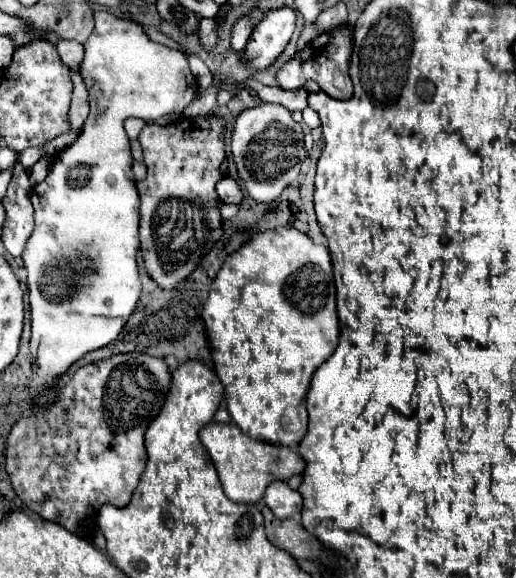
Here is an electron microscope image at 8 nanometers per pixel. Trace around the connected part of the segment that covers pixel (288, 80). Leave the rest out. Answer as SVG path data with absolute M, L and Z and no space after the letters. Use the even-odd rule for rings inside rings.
M348 23L340 25L340 27L332 29L332 31L320 33L312 43L308 43L308 47L304 47L286 65L280 67L280 71L276 73L278 87L294 91L294 89L304 87L306 81L316 81L322 87L322 91L326 91L330 97L350 99L350 95L354 91L352 79L350 79L350 73L348 73L352 45L354 45L354 31L352 31L352 27Z

